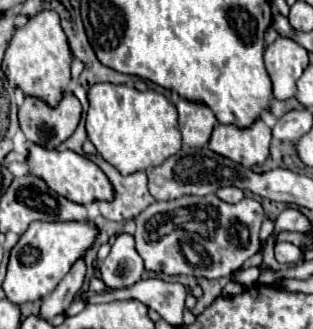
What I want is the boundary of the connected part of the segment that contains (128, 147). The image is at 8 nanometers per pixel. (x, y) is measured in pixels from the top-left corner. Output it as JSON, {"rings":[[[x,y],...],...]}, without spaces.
{"rings":[[[96,83],[88,91],[88,101],[88,139],[96,145],[98,153],[122,175],[162,165],[168,157],[180,151],[182,137],[178,129],[178,113],[174,103],[170,103],[162,93],[138,91],[128,85]]]}

